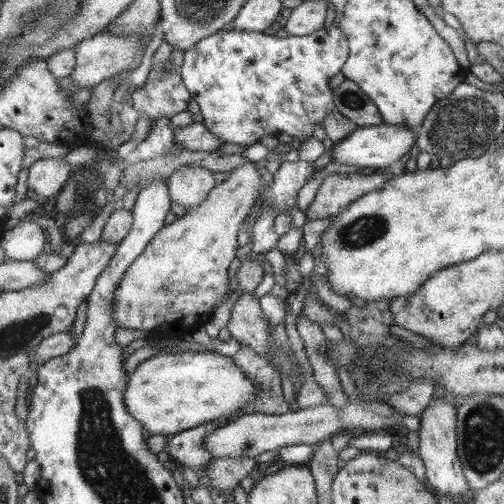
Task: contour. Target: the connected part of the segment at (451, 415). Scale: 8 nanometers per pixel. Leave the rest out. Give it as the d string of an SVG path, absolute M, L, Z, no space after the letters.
M430 399L430 404L423 412L419 434L419 456L426 466L426 484L438 495L450 494L458 500L471 495L471 487L466 481L457 454L457 408L444 399Z

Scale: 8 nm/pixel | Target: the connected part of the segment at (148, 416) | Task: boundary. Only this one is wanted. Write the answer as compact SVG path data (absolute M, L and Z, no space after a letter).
M216 352L159 353L146 359L130 374L126 402L128 411L153 435L172 437L180 432L191 431L208 422L219 421L222 417L242 415L257 398L256 382L247 378L242 368L227 355Z

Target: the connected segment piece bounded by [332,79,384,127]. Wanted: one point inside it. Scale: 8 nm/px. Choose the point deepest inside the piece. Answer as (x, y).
(349, 99)

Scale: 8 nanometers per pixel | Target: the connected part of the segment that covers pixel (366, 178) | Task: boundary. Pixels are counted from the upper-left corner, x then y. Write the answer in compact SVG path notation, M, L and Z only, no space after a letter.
M384 170L348 175L332 173L322 180L314 202L306 208L305 214L312 219L336 216L364 194L382 190L386 181L390 181L390 174Z

